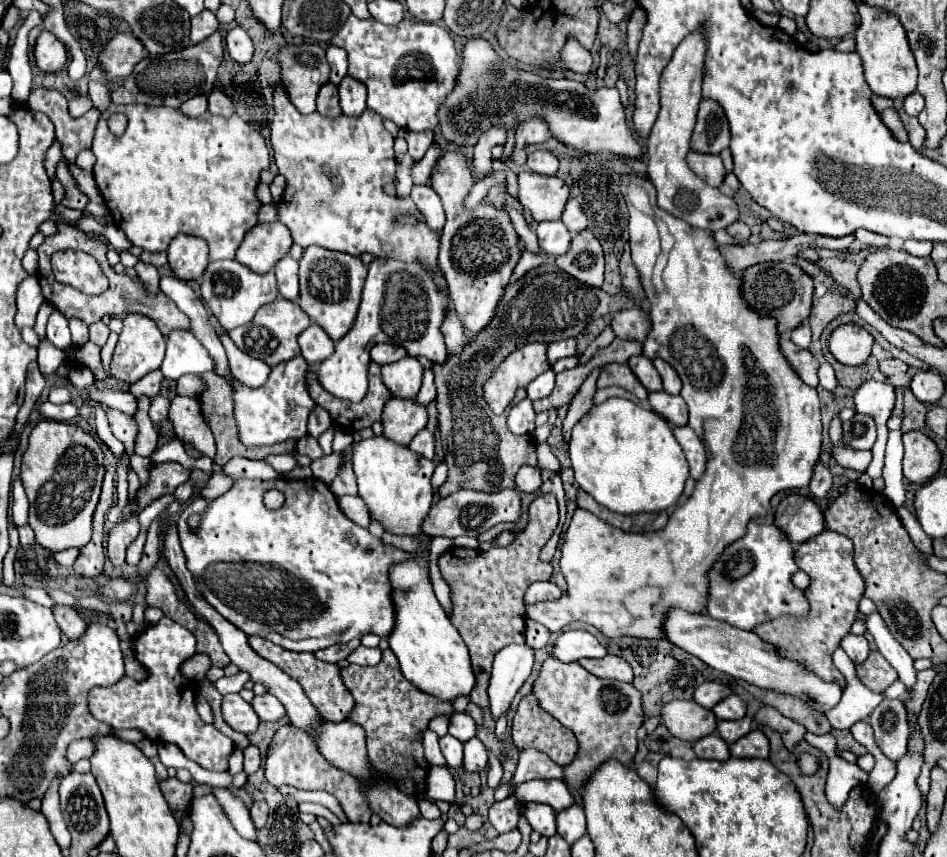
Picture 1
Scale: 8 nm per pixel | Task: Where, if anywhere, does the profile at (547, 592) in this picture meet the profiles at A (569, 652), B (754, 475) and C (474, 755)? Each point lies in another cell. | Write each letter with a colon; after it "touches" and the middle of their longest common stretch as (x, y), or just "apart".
A: apart
B: touches (543, 601)
C: apart

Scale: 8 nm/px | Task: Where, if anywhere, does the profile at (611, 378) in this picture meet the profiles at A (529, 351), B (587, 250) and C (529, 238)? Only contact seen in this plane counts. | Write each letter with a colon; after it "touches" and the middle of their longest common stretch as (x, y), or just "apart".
A: apart
B: apart
C: apart

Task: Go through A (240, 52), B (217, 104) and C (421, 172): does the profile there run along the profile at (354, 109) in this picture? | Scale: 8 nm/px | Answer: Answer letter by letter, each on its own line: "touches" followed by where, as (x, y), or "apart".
A: apart
B: apart
C: apart

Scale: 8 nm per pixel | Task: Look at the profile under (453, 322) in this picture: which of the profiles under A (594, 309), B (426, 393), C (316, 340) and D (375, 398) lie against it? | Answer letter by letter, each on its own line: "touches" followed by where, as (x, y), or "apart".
A: touches (463, 348)
B: apart
C: apart
D: apart

